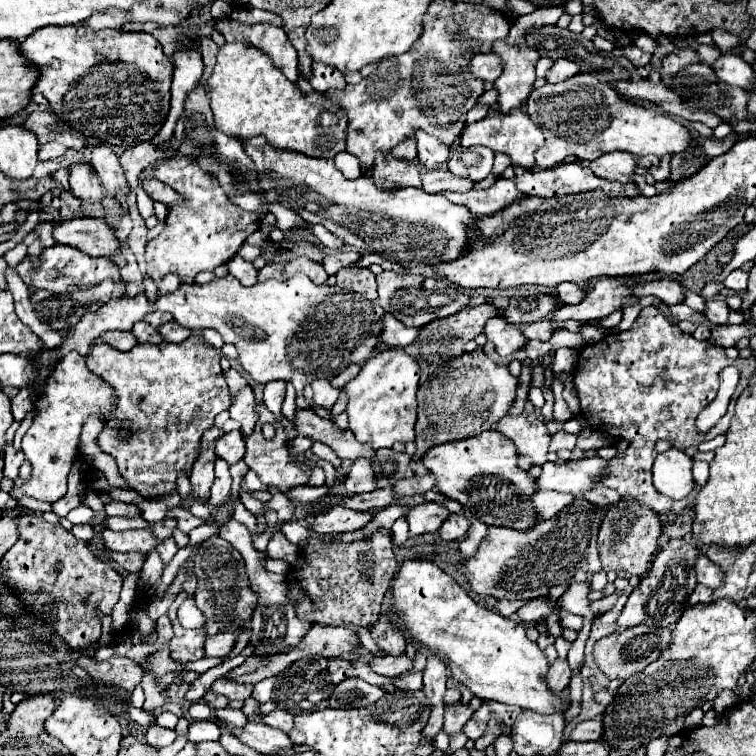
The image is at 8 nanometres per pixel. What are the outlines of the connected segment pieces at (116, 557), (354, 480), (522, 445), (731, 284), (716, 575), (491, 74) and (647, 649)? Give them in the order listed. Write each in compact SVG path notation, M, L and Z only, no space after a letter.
M109 550L107 558L113 560L113 562L119 562L127 572L137 572L139 574L147 554L143 554L143 552L125 552L125 554L121 554L121 552L111 552Z
M355 460L353 466L351 466L351 472L345 480L345 488L351 492L351 494L365 494L365 492L373 492L377 490L377 472L373 470L371 462L369 460Z
M505 416L503 420L499 420L499 424L495 424L495 430L509 436L521 456L533 458L535 464L547 462L551 434L543 420L527 420L525 416Z
M733 270L727 278L725 278L725 288L729 290L745 290L747 288L747 280L749 276L741 270Z
M703 554L703 556L699 556L699 560L695 562L695 570L697 570L697 582L699 584L705 584L705 586L709 586L709 588L719 588L725 580L725 572L717 566L717 564L713 564L711 560L707 560L707 556Z
M477 54L471 60L471 74L479 76L481 80L495 82L503 72L503 62L497 54Z
M633 626L619 630L595 646L595 660L597 666L603 670L603 674L609 680L627 680L633 674L643 672L643 668L651 662L655 662L663 650L671 646L671 628L657 628L657 626Z

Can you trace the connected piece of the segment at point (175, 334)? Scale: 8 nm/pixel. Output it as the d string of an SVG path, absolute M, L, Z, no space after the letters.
M167 322L159 330L161 330L163 340L167 340L167 342L183 342L183 340L187 340L193 334L189 328L185 328L185 326L177 324L177 322Z

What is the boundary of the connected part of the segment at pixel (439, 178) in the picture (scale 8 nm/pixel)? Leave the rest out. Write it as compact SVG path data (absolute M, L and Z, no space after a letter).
M445 168L431 170L423 174L423 190L425 192L441 192L441 190L451 190L451 192L469 192L475 186L475 180L471 178L459 178L451 174Z

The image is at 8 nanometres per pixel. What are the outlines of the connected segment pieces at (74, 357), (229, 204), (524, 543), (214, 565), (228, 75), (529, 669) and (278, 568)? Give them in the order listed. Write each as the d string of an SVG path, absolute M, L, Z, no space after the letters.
M69 352L45 378L43 392L37 396L33 408L33 424L23 436L23 454L31 462L31 476L29 480L17 478L11 496L15 500L29 496L43 502L57 502L67 492L67 476L77 456L81 424L91 414L105 416L111 408L115 408L115 394L107 388L107 384L103 384L103 380L99 380L99 376L87 370L83 356Z
M175 154L159 162L153 176L185 198L183 204L169 206L163 232L147 244L147 274L155 282L161 282L161 278L169 272L177 274L181 282L193 282L197 272L215 270L217 266L227 264L239 252L247 236L259 228L257 224L267 214L267 208L247 212L233 204L233 200L219 186L217 178L201 170L193 156Z
M577 498L553 518L539 522L535 528L531 528L531 532L489 526L477 554L467 558L459 566L459 572L467 578L473 592L493 596L497 600L527 602L531 598L547 596L553 586L573 578L579 568L593 574L601 570L601 562L597 558L597 530L605 512L607 510L599 512L599 508L591 508L587 500Z
M221 536L207 538L205 544L199 548L199 552L195 554L193 570L195 570L195 576L199 578L197 590L193 596L195 596L197 608L205 614L207 636L225 630L227 624L231 624L231 620L235 620L237 616L251 618L251 612L255 606L255 592L251 592L247 584L247 572L245 572L245 562L241 554L235 548L231 548L227 540L223 540Z
M249 42L225 44L219 50L217 66L209 76L209 86L215 124L225 134L235 134L239 140L265 136L275 148L297 150L313 158L335 158L339 152L345 152L347 114L341 110L339 122L339 106L325 100L319 92L305 96L285 78L267 54L253 48Z
M409 560L401 566L399 578L393 582L393 604L393 614L405 624L407 632L415 636L417 644L427 652L431 650L431 654L445 654L451 676L465 684L477 698L515 704L543 714L565 712L571 706L569 698L561 698L547 688L547 656L527 638L525 626L475 604L473 598L433 562Z
M267 558L267 562L265 562L263 566L265 566L265 570L275 572L275 574L281 574L281 576L285 576L285 574L289 572L289 564L287 564L285 560L273 560L273 558Z

